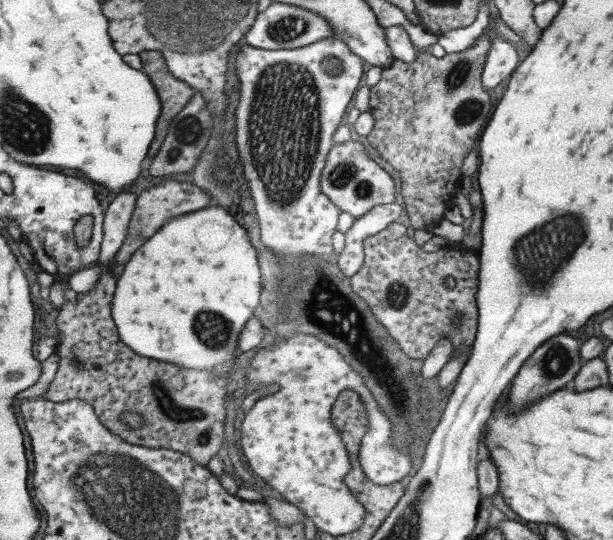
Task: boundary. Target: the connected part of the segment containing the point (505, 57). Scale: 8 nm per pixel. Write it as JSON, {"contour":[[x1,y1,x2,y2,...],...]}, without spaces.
{"contour":[[492,38,492,47,489,48,488,57,481,72,484,87,492,89,503,79,507,79,518,65,517,60,517,51,509,43]]}

